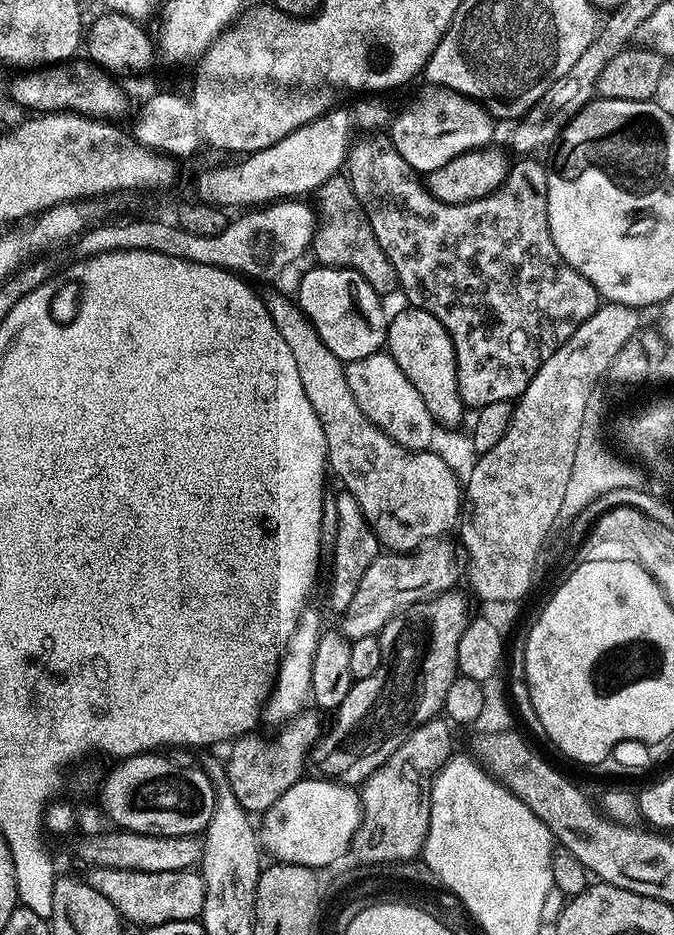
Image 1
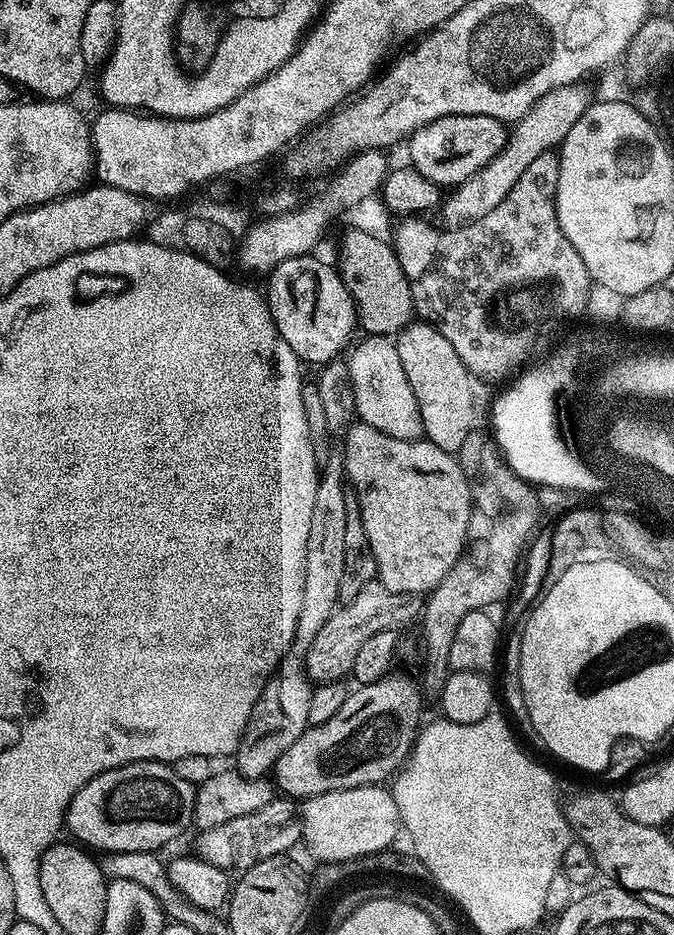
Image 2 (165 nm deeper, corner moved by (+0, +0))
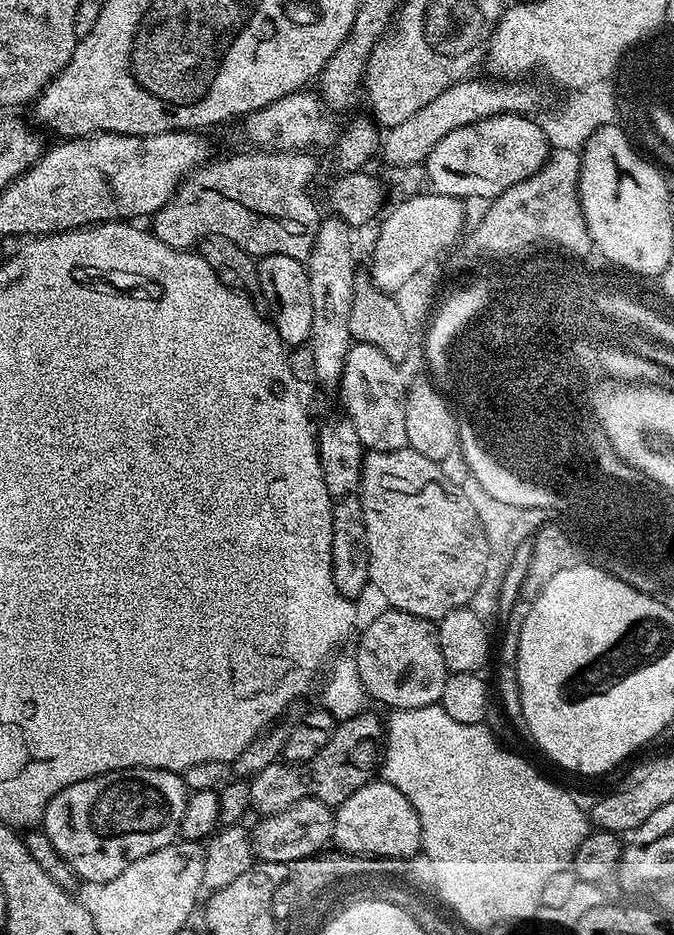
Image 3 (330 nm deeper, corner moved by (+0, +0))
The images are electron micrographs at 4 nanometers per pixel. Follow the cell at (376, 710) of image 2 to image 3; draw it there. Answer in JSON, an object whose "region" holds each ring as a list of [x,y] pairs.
{"region":[[[371,710],[339,721],[330,742],[326,742],[326,746],[322,746],[312,760],[302,764],[277,762],[251,777],[248,785],[251,811],[260,816],[272,816],[299,800],[321,800],[329,806],[340,804],[351,792],[377,775],[385,743],[385,721],[379,720]]]}

